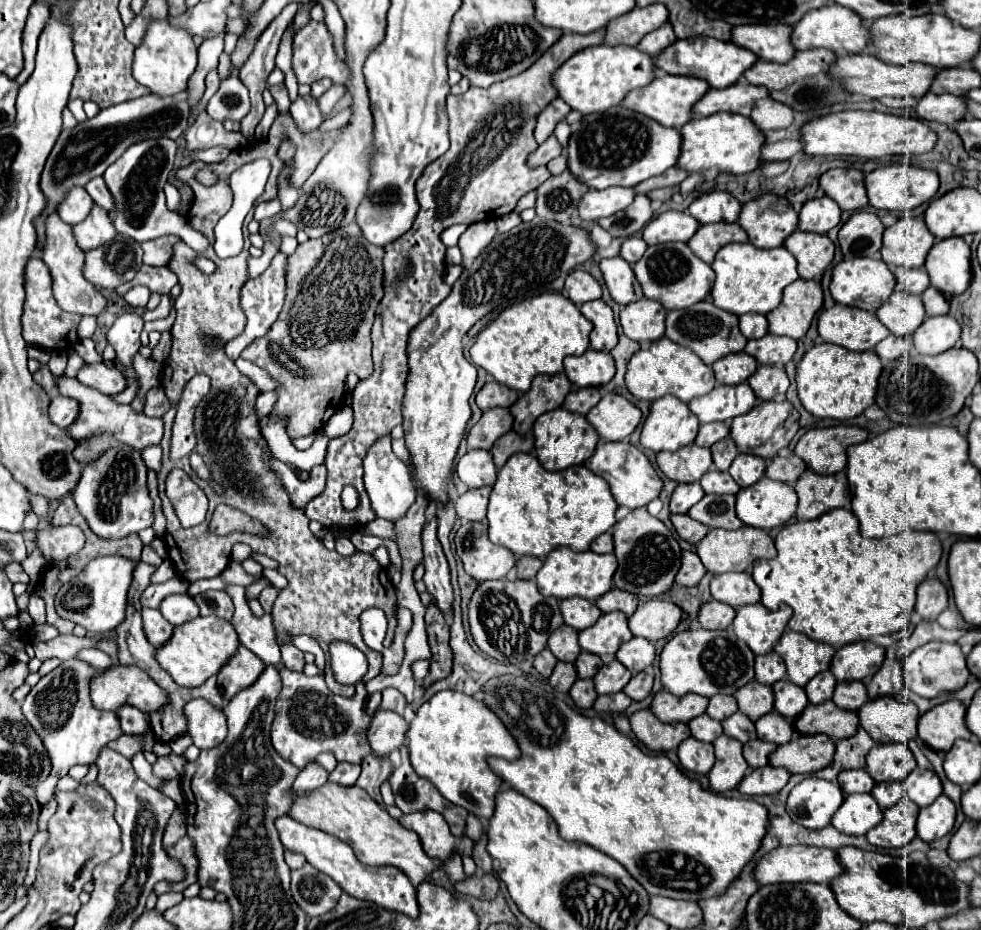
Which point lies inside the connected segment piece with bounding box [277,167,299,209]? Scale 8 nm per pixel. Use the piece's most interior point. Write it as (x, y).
(287, 194)

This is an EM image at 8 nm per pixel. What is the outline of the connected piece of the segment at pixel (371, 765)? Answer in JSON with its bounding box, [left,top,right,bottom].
[357,755,393,803]

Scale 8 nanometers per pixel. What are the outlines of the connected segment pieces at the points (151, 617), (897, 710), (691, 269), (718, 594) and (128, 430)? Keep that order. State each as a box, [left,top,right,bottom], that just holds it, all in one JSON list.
[[141,607,173,647],[859,695,919,743],[633,243,715,311],[711,573,761,607],[57,377,163,451]]

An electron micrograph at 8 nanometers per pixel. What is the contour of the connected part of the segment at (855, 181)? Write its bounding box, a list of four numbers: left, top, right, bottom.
[819,169,867,211]

